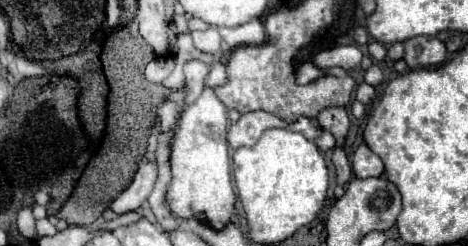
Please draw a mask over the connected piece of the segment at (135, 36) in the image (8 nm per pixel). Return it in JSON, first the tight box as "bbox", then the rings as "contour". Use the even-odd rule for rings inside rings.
{"bbox":[56,24,172,224],"contour":[[[130,24],[130,26],[132,28],[128,30],[124,30],[124,26],[116,28],[102,48],[100,58],[102,58],[104,74],[110,86],[108,126],[106,126],[106,136],[102,142],[104,148],[100,148],[98,154],[90,160],[92,164],[86,166],[82,178],[78,180],[74,188],[74,194],[56,214],[60,220],[66,220],[68,224],[92,224],[96,218],[102,216],[102,212],[110,206],[110,202],[114,202],[114,198],[118,198],[118,194],[126,190],[126,186],[130,186],[138,170],[138,162],[142,162],[144,158],[148,136],[156,124],[156,108],[172,92],[164,88],[162,84],[146,82],[144,66],[154,58],[154,52],[140,38],[138,26],[136,24]]]}

